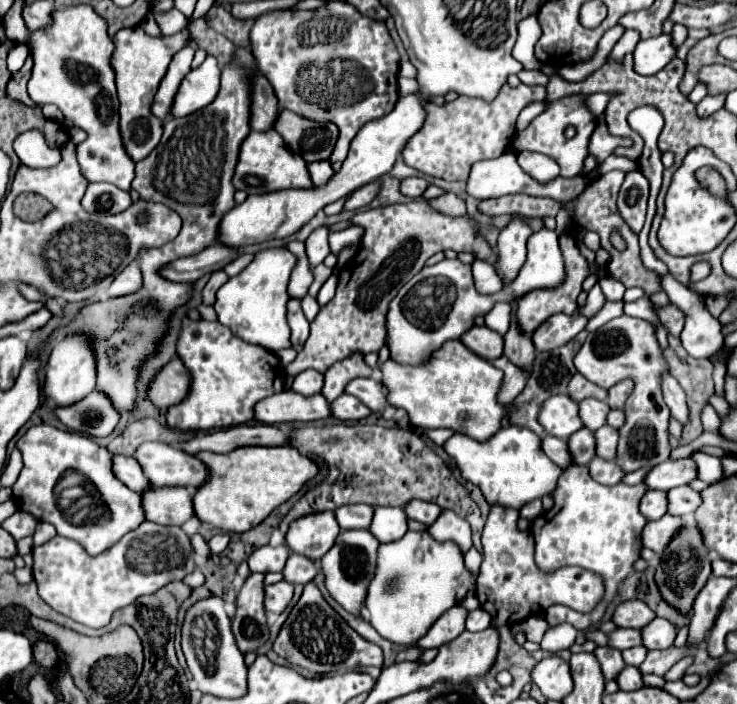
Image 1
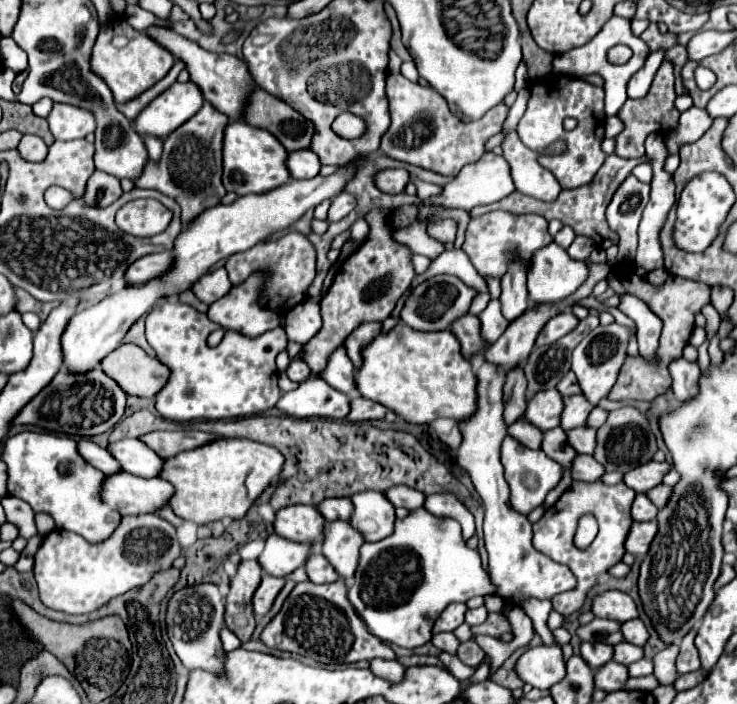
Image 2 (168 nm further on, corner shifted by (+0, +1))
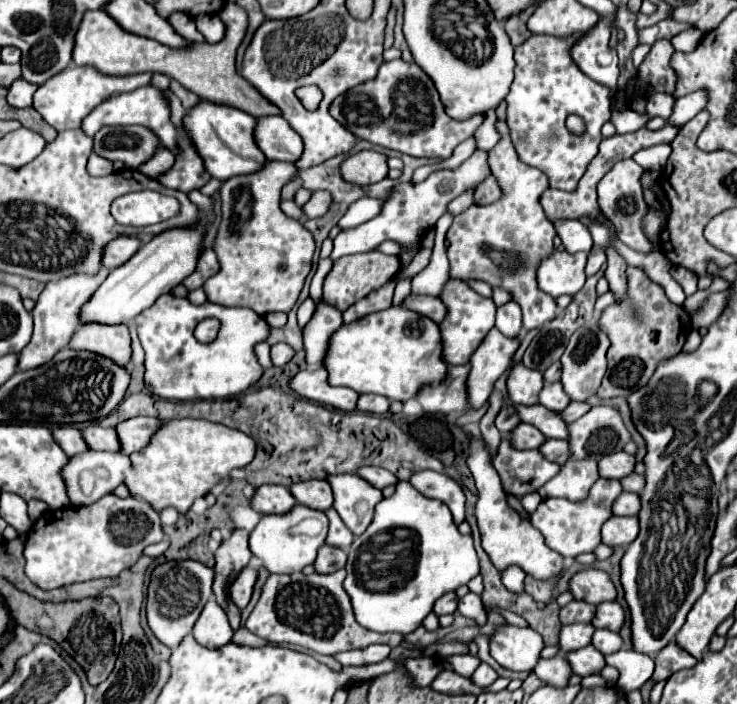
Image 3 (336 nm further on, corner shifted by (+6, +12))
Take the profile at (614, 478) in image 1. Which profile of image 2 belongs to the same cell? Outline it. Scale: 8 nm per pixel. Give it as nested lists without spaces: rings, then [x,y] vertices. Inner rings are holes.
[[[579,455],[577,459],[573,459],[573,469],[571,469],[571,479],[573,481],[587,481],[593,483],[601,477],[601,473],[605,473],[605,469],[601,469],[603,465],[599,465],[591,455]]]

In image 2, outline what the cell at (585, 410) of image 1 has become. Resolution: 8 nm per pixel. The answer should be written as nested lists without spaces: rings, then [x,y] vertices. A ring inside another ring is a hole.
[[[583,395],[565,397],[565,409],[561,411],[561,429],[567,431],[567,429],[583,427],[591,409],[593,409],[593,405],[589,401],[585,401]]]

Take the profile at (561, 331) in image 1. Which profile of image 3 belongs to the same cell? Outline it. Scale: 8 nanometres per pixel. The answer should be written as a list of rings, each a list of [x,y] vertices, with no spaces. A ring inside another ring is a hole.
[[[497,120],[495,128],[501,134],[501,140],[493,150],[489,150],[489,166],[503,188],[503,198],[489,206],[473,204],[463,214],[453,218],[447,232],[451,242],[447,248],[447,258],[451,262],[453,278],[485,280],[491,286],[509,290],[513,300],[517,300],[523,310],[525,330],[535,330],[557,316],[555,298],[543,294],[535,282],[535,264],[553,252],[555,238],[555,228],[539,204],[539,196],[549,188],[549,180],[541,170],[523,164],[515,146],[511,144],[509,126],[505,120]]]

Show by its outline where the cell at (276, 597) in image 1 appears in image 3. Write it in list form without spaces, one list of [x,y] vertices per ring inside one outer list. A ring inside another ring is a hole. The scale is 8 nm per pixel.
[[[245,566],[245,570],[239,574],[239,578],[229,586],[229,596],[241,610],[249,604],[255,582],[257,582],[257,570],[251,566]]]

